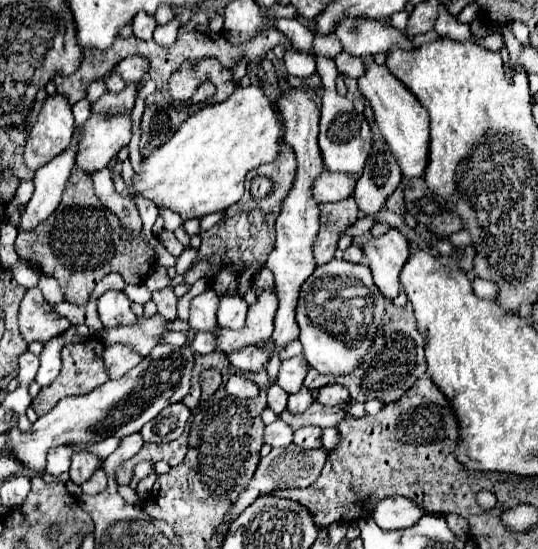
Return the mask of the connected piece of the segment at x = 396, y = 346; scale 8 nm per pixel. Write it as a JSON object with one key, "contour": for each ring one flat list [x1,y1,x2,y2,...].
{"contour":[[388,302,382,326,378,328,378,338,374,338,374,346,370,348,370,354,366,354,366,358,358,364,358,370,354,370,354,374,318,374,314,368,310,368,304,386,318,390,328,384,344,384,350,390,352,400,356,402,380,400,388,404,406,394,406,390,414,386,414,382,420,376,424,376,424,372,426,372,424,338,418,332,410,302,404,308,396,308,392,302]]}

